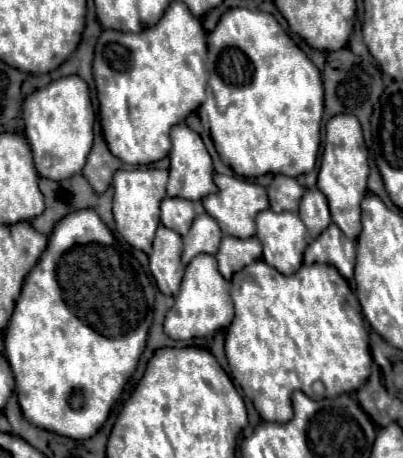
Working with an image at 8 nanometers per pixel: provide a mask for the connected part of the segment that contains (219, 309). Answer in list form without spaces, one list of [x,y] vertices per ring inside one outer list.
[[[197,255],[185,269],[181,289],[175,295],[175,305],[167,311],[163,331],[175,341],[187,341],[195,337],[213,337],[217,331],[229,327],[233,321],[233,301],[229,295],[229,283],[217,269],[213,255]]]

